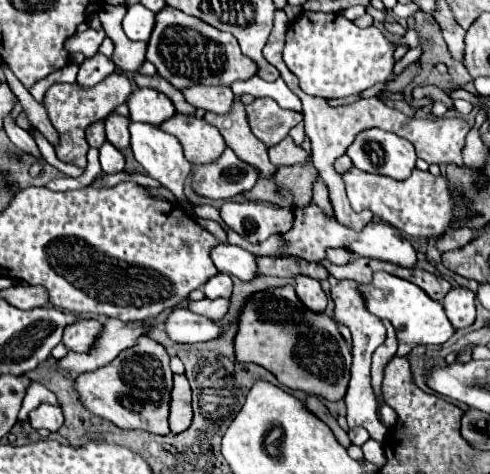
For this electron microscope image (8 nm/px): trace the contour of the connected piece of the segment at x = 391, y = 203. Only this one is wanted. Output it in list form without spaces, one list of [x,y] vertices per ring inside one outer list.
[[[352,166],[348,172],[342,174],[342,180],[346,184],[350,206],[356,212],[370,210],[382,222],[398,228],[408,236],[436,238],[436,236],[442,236],[446,230],[450,230],[454,222],[464,224],[474,214],[472,200],[464,192],[458,192],[456,188],[452,188],[448,178],[432,176],[428,170],[422,172],[414,168],[410,178],[394,180],[394,178],[384,178],[380,174],[368,174]]]

